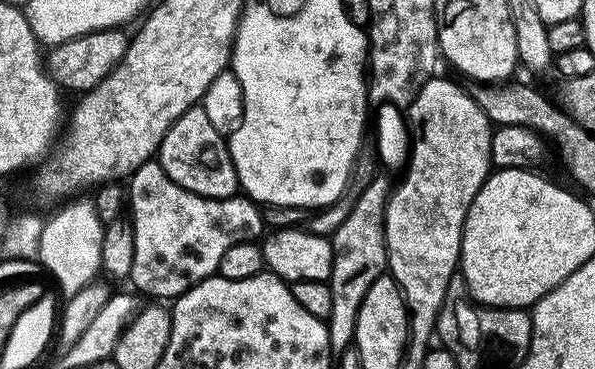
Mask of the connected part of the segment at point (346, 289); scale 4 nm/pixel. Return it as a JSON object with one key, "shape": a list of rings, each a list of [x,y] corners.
{"shape":[[[371,182],[363,195],[351,206],[343,223],[330,235],[333,264],[329,285],[331,288],[331,317],[325,325],[329,332],[332,351],[339,352],[352,345],[357,324],[357,312],[365,292],[373,280],[384,277],[387,270],[387,244],[383,233],[383,212],[389,197],[389,186],[383,182]]]}

